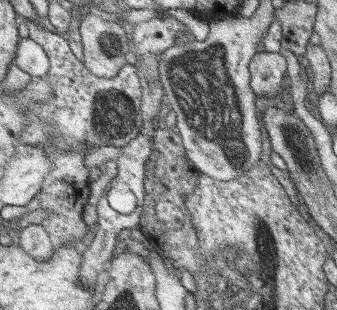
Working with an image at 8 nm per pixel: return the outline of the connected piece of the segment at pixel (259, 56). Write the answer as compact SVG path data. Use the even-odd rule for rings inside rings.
M257 52L249 61L251 88L257 97L284 95L285 83L288 82L287 60L277 52Z

